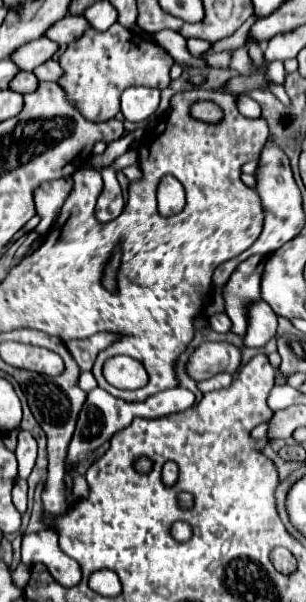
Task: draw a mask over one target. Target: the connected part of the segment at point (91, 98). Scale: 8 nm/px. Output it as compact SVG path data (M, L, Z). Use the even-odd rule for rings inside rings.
M114 23L104 33L86 29L82 37L66 47L58 63L62 67L58 85L64 89L66 99L88 121L102 123L114 119L120 113L120 95L124 89L134 85L166 89L170 85L168 71L174 65L174 59L166 49L148 41L144 35L130 33L120 23Z

